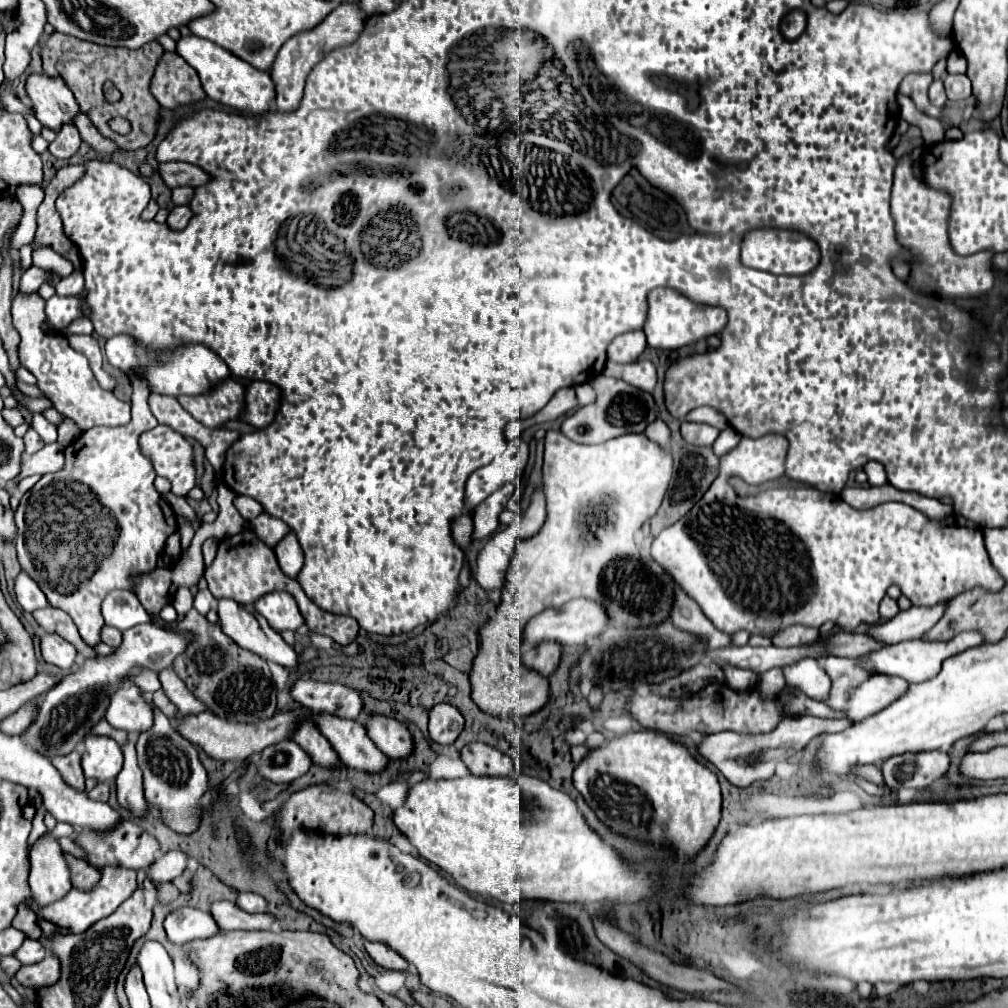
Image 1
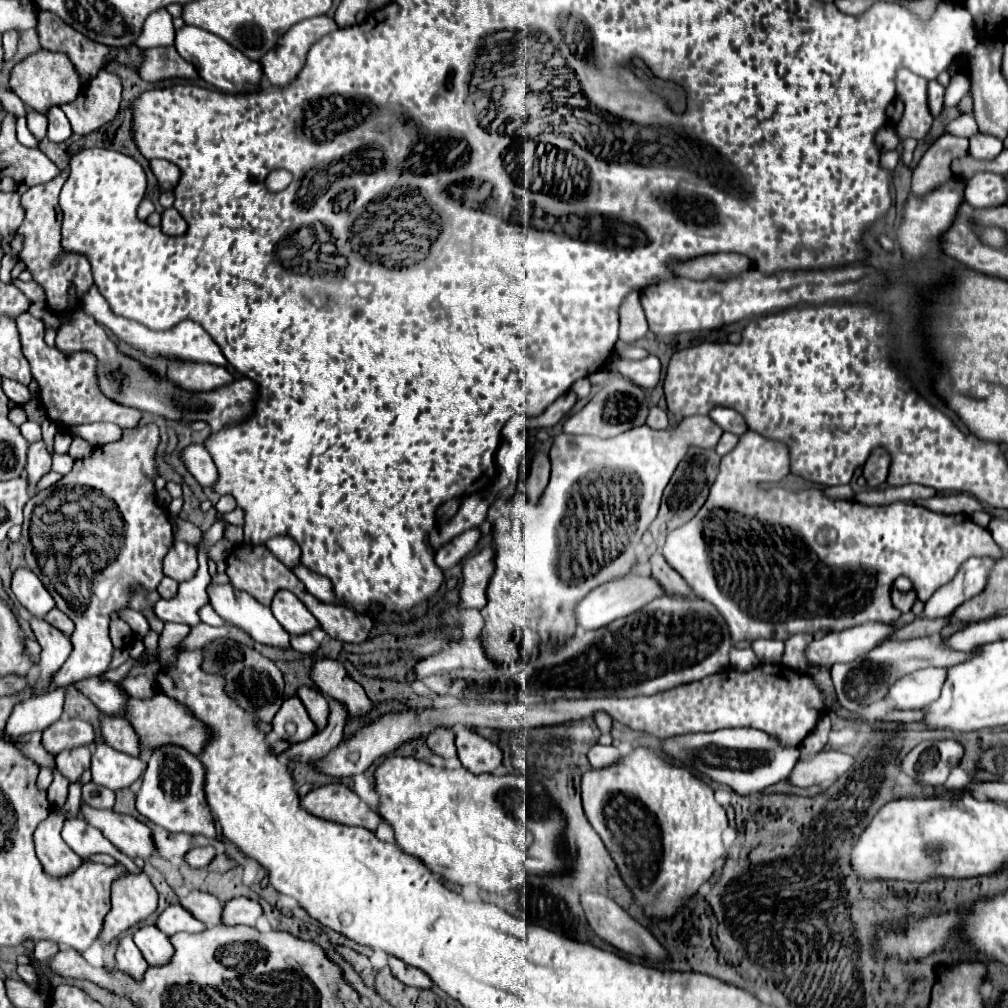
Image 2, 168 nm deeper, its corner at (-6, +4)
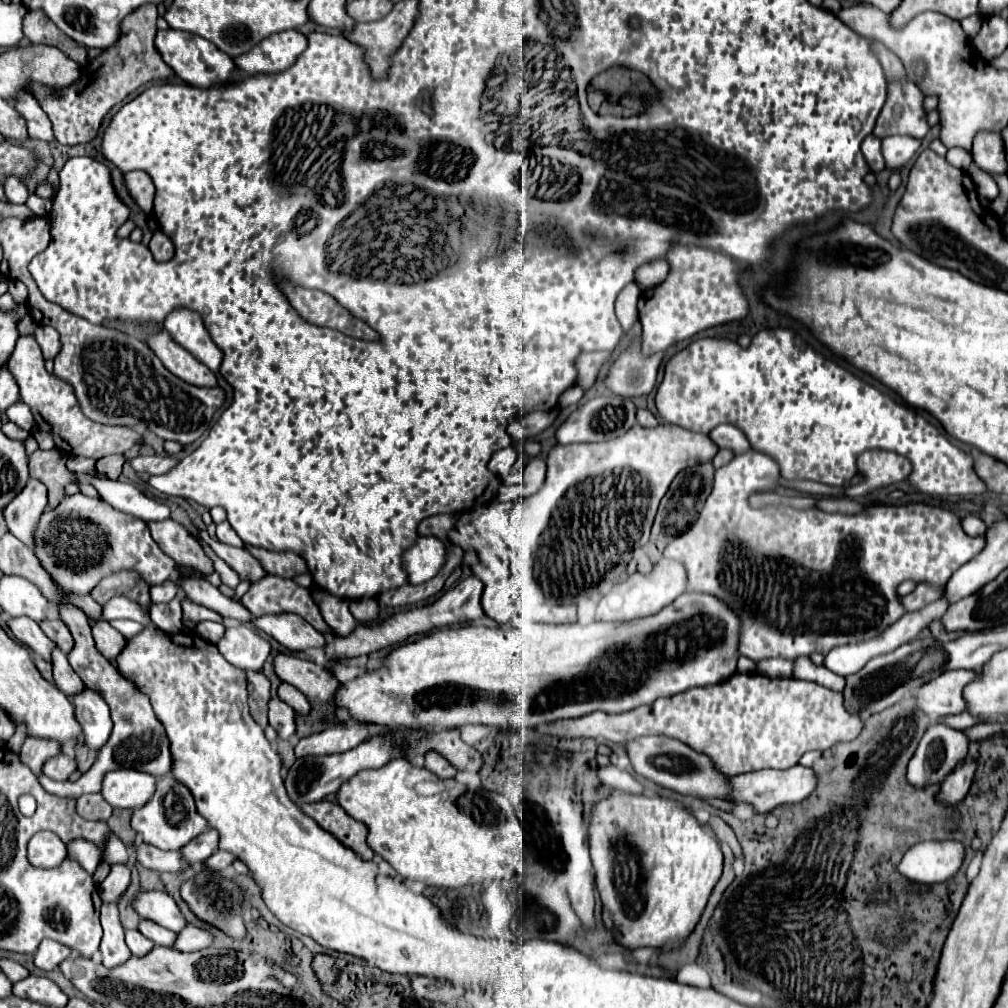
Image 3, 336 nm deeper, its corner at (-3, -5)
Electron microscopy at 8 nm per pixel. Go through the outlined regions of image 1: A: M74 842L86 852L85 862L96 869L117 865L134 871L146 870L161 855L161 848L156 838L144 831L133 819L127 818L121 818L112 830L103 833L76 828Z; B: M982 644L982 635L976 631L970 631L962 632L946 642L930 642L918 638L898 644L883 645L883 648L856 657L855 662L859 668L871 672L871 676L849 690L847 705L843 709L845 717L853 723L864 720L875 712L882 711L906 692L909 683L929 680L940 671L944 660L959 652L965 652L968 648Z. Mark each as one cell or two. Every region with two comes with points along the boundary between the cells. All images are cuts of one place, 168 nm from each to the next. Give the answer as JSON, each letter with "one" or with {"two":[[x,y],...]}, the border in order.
{"A":"one","B":{"two":[[871,675],[874,673],[899,675],[909,682]]}}

